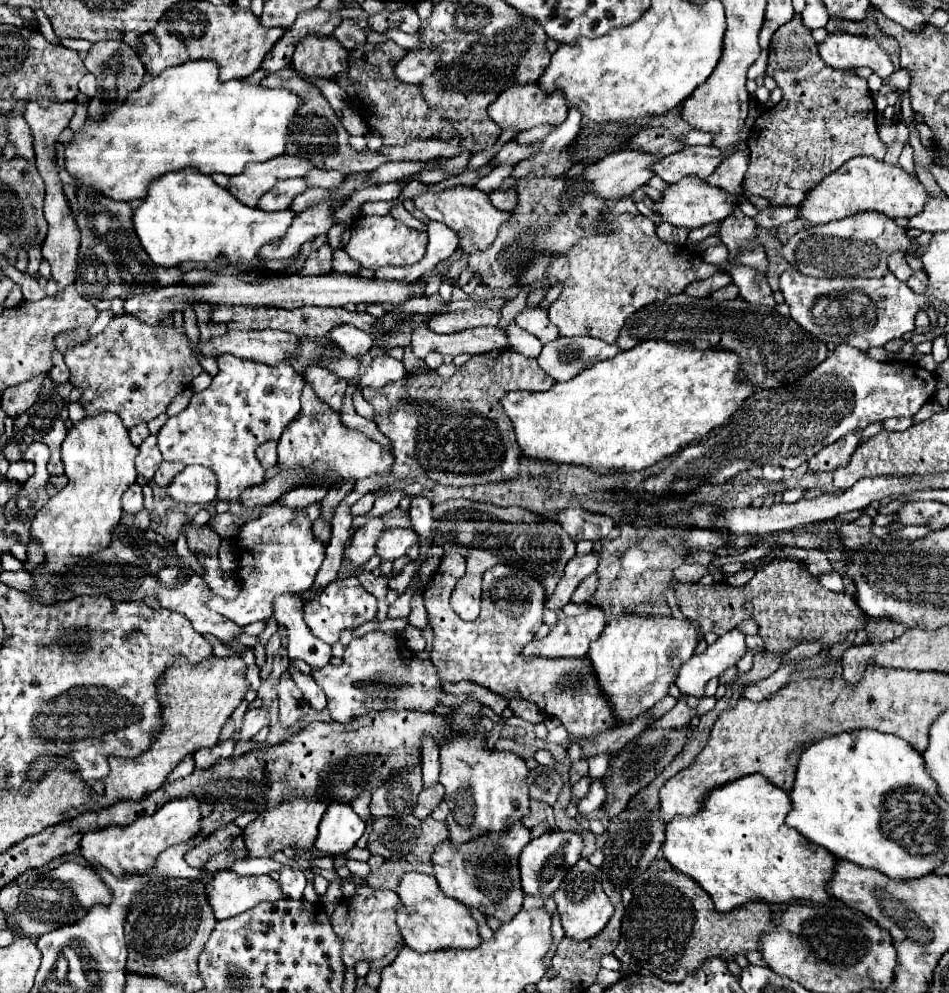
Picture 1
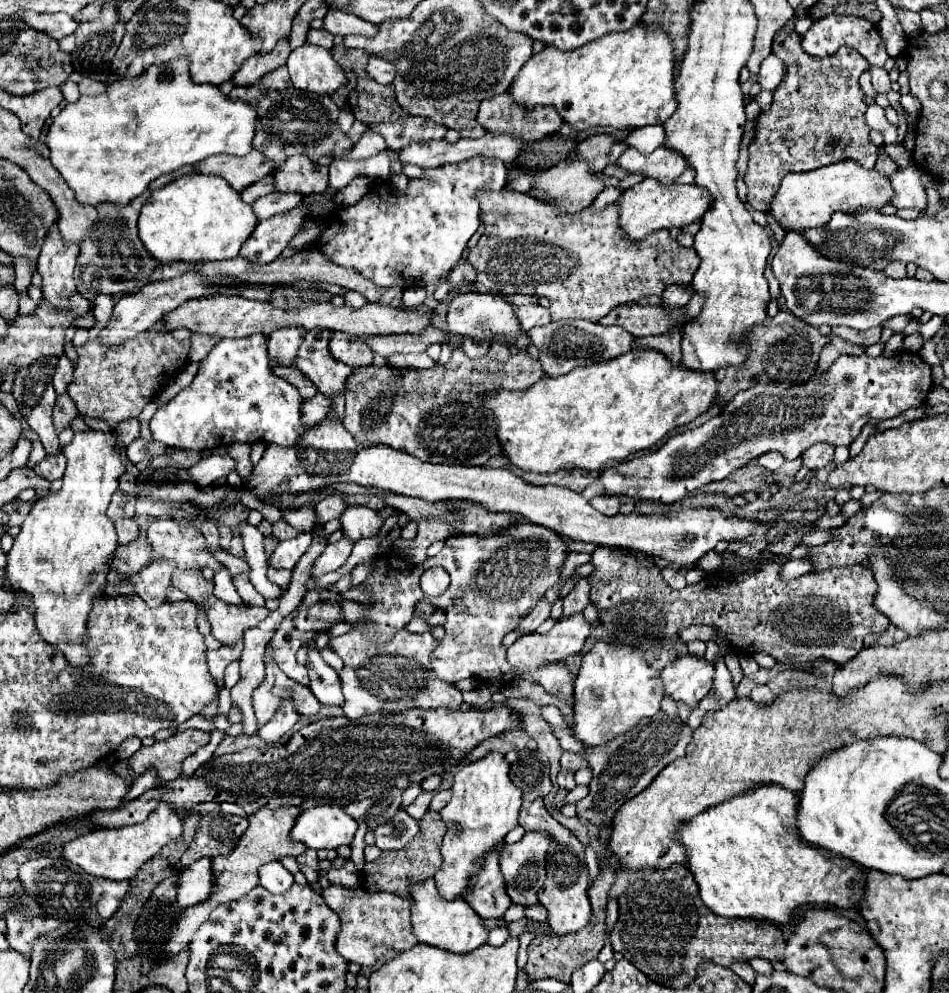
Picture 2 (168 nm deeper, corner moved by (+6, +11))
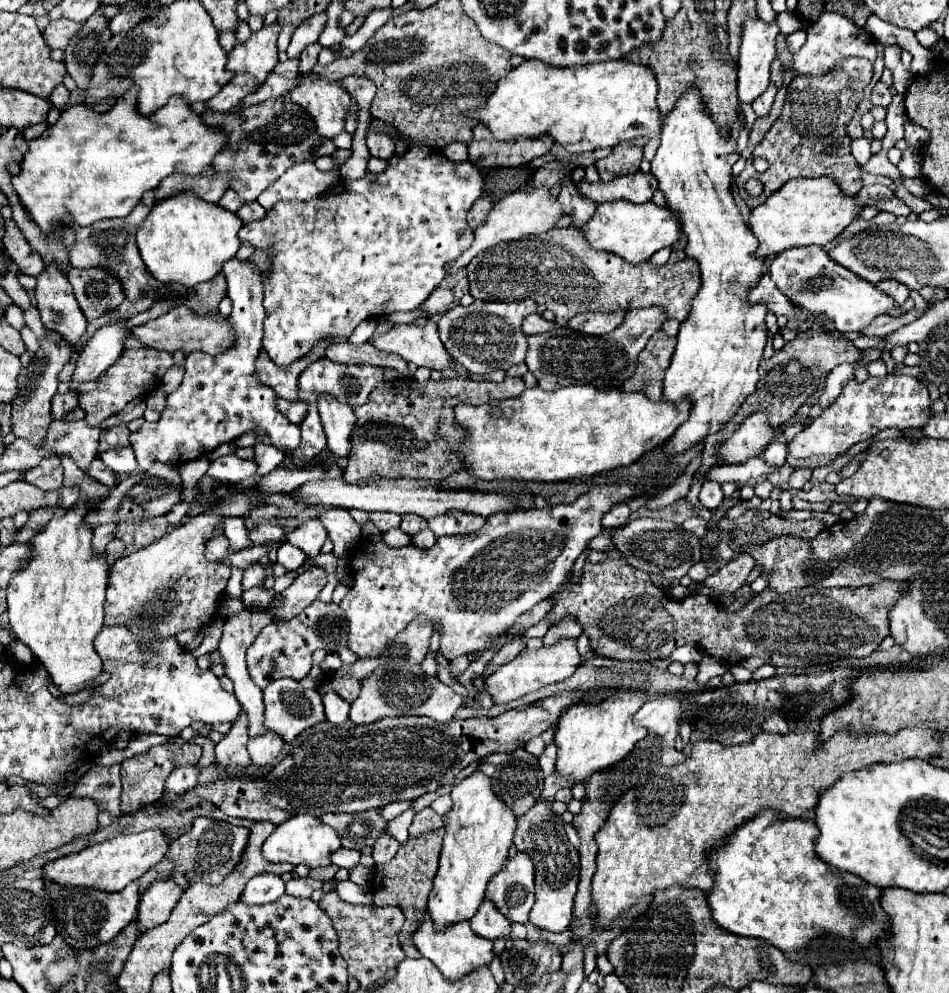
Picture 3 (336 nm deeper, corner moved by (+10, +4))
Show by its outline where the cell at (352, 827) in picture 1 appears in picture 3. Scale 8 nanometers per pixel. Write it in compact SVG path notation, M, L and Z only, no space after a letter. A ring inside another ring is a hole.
M296 814L288 818L284 824L276 826L276 830L270 834L270 838L262 844L262 856L268 862L290 862L294 866L304 864L308 868L324 868L330 864L330 856L340 848L338 834L326 826L320 818L310 814Z

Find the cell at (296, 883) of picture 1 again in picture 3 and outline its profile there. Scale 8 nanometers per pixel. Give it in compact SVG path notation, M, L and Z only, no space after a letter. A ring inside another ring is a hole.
M260 874L246 884L240 900L244 900L248 906L254 906L254 904L276 902L282 894L284 894L284 882L280 880L280 876Z

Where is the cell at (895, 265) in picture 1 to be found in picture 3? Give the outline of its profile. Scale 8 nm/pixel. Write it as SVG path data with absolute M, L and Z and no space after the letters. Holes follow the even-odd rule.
M884 280L884 282L878 284L878 288L884 294L888 294L890 298L894 298L894 302L898 302L898 306L902 306L908 300L908 296L910 296L910 290L904 284L896 282L896 280Z

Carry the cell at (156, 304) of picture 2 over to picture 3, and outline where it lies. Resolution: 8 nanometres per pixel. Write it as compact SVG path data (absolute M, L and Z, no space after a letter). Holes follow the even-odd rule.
M124 322L100 328L90 338L90 342L86 342L80 356L76 358L76 370L70 380L70 390L78 392L78 386L82 382L96 380L108 366L112 366L124 350L124 340L126 340Z

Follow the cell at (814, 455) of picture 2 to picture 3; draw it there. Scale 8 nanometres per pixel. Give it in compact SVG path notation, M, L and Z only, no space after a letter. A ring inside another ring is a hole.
M796 468L792 472L790 480L788 480L788 488L790 490L802 490L802 486L810 480L810 476L812 476L812 470L808 470L808 468Z

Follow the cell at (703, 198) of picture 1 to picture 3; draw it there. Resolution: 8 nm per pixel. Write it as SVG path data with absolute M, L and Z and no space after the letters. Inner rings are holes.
M618 200L598 204L596 212L582 228L582 232L592 250L612 252L630 264L640 264L646 262L660 248L672 246L682 230L678 218L668 208L660 208L654 202L632 204L628 200Z

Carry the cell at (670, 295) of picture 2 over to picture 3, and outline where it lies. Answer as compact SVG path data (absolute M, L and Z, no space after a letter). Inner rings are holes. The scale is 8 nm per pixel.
M654 306L628 310L624 322L604 336L588 336L568 328L528 336L530 348L526 354L526 366L534 374L542 390L556 390L572 384L590 384L594 388L620 388L634 374L638 354L644 350L648 338L662 328L664 320L664 310Z

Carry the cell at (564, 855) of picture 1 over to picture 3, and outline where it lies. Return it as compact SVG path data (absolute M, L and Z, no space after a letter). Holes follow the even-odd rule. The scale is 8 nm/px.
M518 852L514 858L510 858L504 868L488 882L486 898L510 920L510 922L528 922L528 912L534 904L534 864L532 858L526 852Z

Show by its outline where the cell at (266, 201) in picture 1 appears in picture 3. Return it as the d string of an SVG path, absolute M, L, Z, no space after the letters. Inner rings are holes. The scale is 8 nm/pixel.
M228 190L216 204L220 204L220 208L226 208L230 212L236 212L244 202L238 198L238 194L234 190Z

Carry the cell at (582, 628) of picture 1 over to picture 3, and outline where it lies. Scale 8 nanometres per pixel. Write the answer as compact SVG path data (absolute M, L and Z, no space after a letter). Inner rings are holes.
M570 638L564 640L564 642L560 640L558 644L554 644L550 648L542 646L536 652L522 650L512 662L500 666L492 676L488 676L486 690L492 696L494 704L508 704L512 700L522 698L528 692L540 690L542 686L556 684L556 682L562 682L562 680L570 678L574 674L574 670L576 670L578 664L580 664L580 656L578 656L578 650L576 650L576 640L572 642Z

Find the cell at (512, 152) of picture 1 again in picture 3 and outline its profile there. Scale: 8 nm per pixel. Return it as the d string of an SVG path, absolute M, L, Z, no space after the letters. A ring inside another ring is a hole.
M410 146L402 156L392 156L388 160L388 168L380 174L372 174L366 172L364 178L360 180L350 180L350 178L340 178L338 182L342 184L342 190L338 194L328 194L328 190L324 194L320 194L320 198L310 198L308 202L296 202L296 200L284 200L278 202L272 210L268 210L268 214L258 220L258 222L250 222L244 224L240 228L240 242L250 242L256 250L264 250L272 256L270 262L270 276L264 278L264 310L266 310L266 318L264 318L264 338L262 338L262 348L268 352L270 360L278 366L290 366L292 362L296 362L298 358L306 356L312 346L328 336L338 336L338 338L348 338L352 334L352 330L368 318L376 318L376 316L386 316L392 312L408 312L408 310L416 310L428 296L432 290L438 288L438 284L444 280L446 270L444 264L452 258L458 258L472 242L472 228L466 224L466 212L472 208L474 200L478 200L484 192L484 178L480 174L480 170L470 164L470 162L460 162L454 164L450 162L442 152L434 152L432 148L426 146Z

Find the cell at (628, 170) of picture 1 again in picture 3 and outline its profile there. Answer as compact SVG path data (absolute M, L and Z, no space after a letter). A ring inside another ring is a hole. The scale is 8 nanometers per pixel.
M532 188L532 190L518 190L518 192L512 192L508 194L506 198L500 198L494 202L494 208L488 212L486 220L474 228L474 242L470 244L468 250L464 250L464 254L460 254L460 258L448 262L448 274L456 274L458 270L466 268L468 262L492 248L494 244L498 242L508 242L508 240L518 240L518 238L524 238L524 236L532 236L532 234L542 234L542 232L548 232L554 228L558 216L562 214L562 208L558 204L556 198L552 198L550 190L548 188Z

